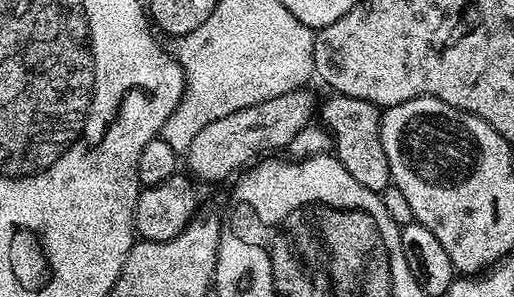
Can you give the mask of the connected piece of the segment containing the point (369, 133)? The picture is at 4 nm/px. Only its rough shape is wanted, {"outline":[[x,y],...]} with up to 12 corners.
{"outline":[[338,94],[320,103],[332,153],[380,192],[393,181],[382,111]]}

